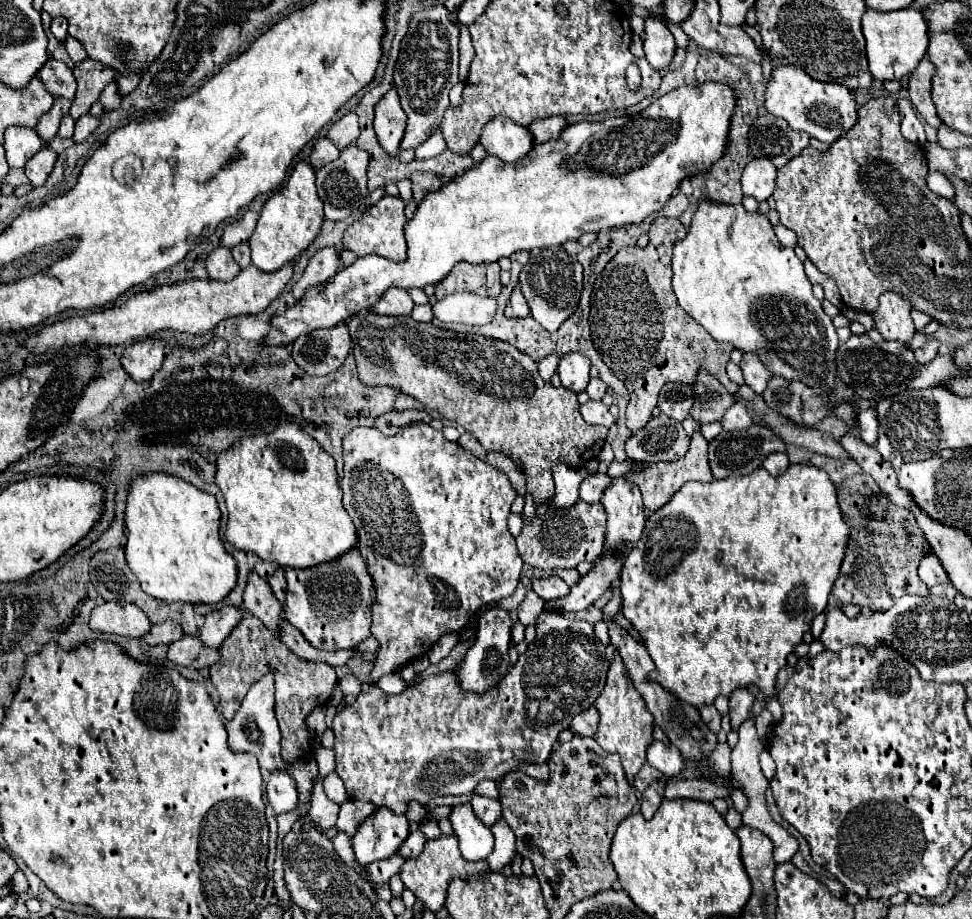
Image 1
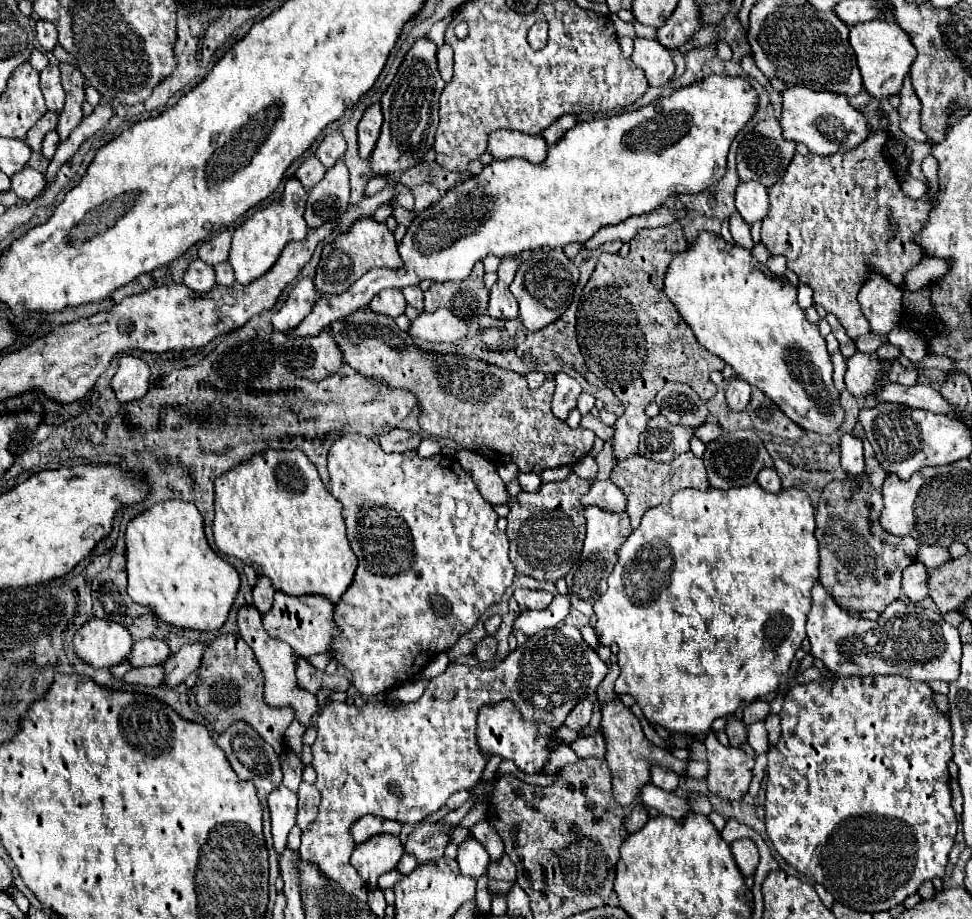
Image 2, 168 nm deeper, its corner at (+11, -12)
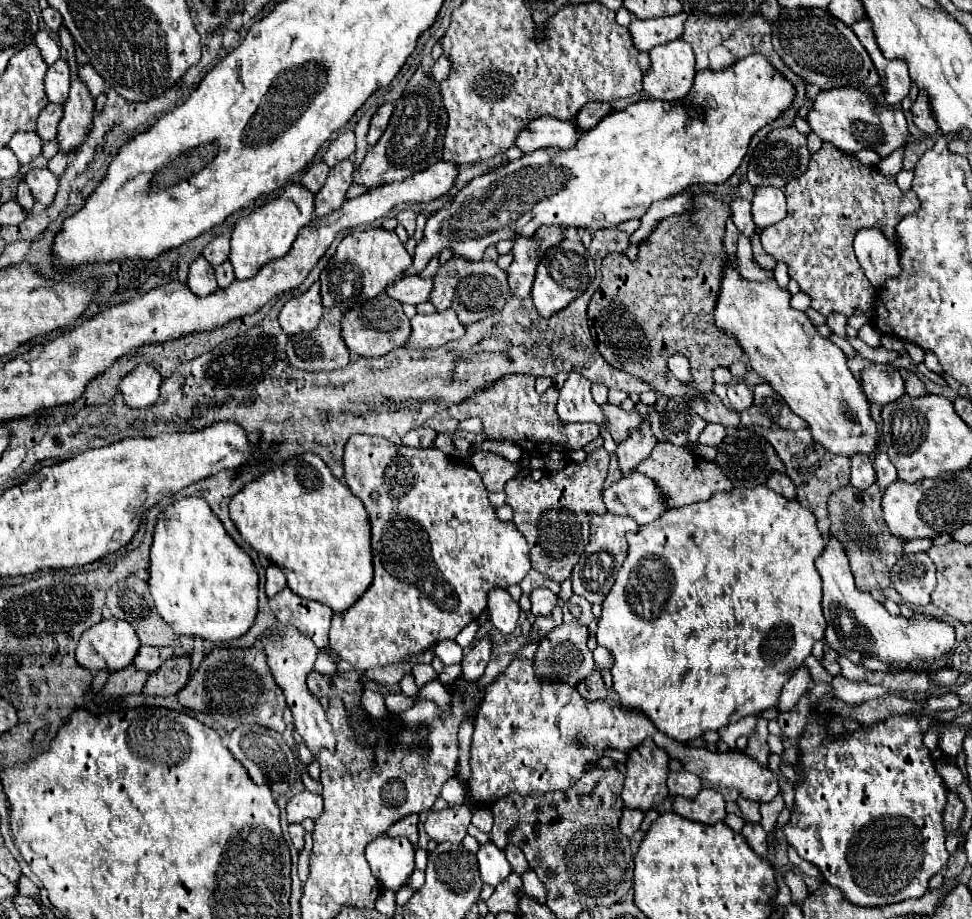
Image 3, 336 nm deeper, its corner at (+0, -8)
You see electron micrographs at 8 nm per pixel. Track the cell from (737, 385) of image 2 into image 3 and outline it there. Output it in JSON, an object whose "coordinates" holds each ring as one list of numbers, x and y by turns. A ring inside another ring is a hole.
{"coordinates":[[745,381,731,383,727,397,729,397,729,403,735,411,743,411,753,405,753,395,751,395,751,389,745,385]]}

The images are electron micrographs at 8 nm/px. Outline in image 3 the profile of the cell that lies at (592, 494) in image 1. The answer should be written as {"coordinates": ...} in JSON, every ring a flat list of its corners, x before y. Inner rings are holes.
{"coordinates":[[633,471,633,475,625,475,619,483,605,489,603,501,609,513,629,515,639,525,647,525,667,511,667,495,663,497,661,493,651,477]]}

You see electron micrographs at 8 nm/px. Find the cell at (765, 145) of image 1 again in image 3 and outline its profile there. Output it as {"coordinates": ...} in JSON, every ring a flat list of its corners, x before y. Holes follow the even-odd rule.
{"coordinates":[[783,127,783,129,773,129,753,151,751,161,749,161,749,171,747,179,753,187,763,187,763,185,773,185,783,189,791,179,803,175,809,165,809,149,807,149,807,135,799,133,795,127]]}

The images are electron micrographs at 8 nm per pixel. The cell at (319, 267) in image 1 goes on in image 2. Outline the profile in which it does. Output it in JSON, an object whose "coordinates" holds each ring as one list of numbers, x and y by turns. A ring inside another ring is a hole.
{"coordinates":[[302,277,292,287,292,291,288,293,280,311,272,315,274,329,284,333,284,331,294,329,296,325,300,325,300,321,312,311,318,297,320,297,320,293,316,291,316,287,312,283,312,277]]}

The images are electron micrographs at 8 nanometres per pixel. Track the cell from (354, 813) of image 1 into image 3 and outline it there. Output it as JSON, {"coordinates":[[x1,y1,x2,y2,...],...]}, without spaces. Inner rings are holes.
{"coordinates":[[407,815,407,819,401,819,399,823,395,823,393,827,389,827,389,831,385,835,389,837,397,837,397,835,403,835,407,837,413,845,417,845,417,839,419,839,419,815]]}

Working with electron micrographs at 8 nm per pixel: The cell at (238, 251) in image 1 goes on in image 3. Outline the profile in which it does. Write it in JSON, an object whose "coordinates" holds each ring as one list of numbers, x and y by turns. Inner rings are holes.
{"coordinates":[[221,263,219,267,215,267,215,277,217,277,217,283,219,287,229,287,233,281,235,281,235,275,233,275,233,267,231,263]]}

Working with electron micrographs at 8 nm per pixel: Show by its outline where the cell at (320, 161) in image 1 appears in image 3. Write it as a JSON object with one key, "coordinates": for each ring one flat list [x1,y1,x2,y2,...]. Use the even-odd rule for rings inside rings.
{"coordinates":[[319,161,319,163,315,163,315,165,301,177,301,185,303,185,303,187,309,187,309,191,317,193,317,191,323,187,323,183,325,183,327,173,329,173,329,167,327,167,323,161]]}

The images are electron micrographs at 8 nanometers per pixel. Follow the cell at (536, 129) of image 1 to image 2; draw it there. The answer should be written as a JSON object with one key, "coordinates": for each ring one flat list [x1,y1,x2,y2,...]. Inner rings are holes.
{"coordinates":[[568,115,568,117,562,117,562,119,558,119,552,127,548,127,548,129,544,129,540,135,544,137,544,141,548,143,548,147,550,145,554,145,568,129,572,129,576,125,576,117,572,117,572,115]]}

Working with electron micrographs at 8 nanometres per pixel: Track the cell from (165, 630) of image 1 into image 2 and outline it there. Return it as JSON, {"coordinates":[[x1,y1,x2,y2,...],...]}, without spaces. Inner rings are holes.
{"coordinates":[[142,639,136,641,128,661,134,667,146,667,146,665,154,665,154,663,164,663,164,659,168,659,170,649,162,639]]}

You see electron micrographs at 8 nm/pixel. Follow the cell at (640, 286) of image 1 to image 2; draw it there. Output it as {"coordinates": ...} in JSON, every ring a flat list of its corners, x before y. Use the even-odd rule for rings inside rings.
{"coordinates":[[678,221,656,229,638,229,630,241,628,257,612,253,600,255,580,299,578,339,586,365,596,377,604,377,604,385,612,389,624,405,624,415,613,426,612,441,618,461,636,453,640,433,648,423,644,409,654,401,654,395,664,383,688,383,704,401,716,395,710,373,722,371,724,361,700,347,670,299,662,293,668,263,686,247,688,243]]}

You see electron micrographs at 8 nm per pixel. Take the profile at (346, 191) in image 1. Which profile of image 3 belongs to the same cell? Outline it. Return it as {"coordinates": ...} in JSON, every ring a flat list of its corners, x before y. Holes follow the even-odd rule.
{"coordinates":[[341,161,335,165,335,169,329,171,329,177,321,191,315,195,315,215,323,217,335,211,345,203,345,193,351,187,351,173,353,165,349,161]]}

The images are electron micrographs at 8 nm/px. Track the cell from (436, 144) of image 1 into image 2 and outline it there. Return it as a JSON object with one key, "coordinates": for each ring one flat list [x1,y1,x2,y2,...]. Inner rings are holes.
{"coordinates":[[395,184,395,188,399,190,399,196,396,198,397,205,408,209,408,211,414,212,414,197,411,191,408,188,398,184]]}

